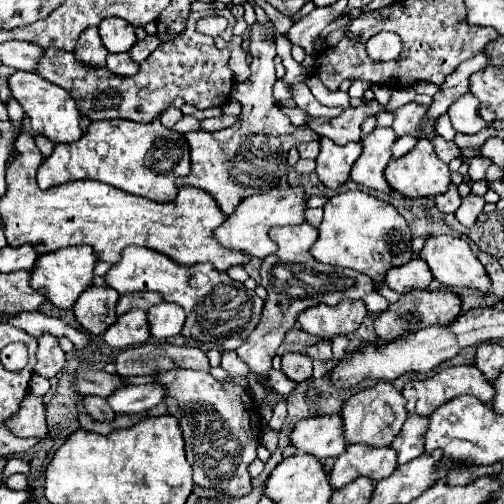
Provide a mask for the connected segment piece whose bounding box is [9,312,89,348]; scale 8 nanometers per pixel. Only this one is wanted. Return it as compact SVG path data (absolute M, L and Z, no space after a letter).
M19 312L19 314L11 316L9 324L25 328L25 332L29 332L35 338L39 338L45 332L57 334L57 336L67 336L69 340L73 340L75 348L85 348L89 344L87 334L65 324L61 318L51 318L51 316L45 316L41 312Z

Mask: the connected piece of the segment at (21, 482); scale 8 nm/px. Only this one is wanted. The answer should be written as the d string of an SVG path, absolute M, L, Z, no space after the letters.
M15 473L4 481L4 483L12 490L25 490L28 486L28 478L22 473Z

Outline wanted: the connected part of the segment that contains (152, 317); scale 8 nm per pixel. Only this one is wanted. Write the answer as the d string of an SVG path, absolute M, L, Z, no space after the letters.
M163 302L163 304L157 304L157 306L149 308L147 322L149 322L151 338L161 342L161 340L177 336L181 332L183 322L185 322L185 312L177 304Z

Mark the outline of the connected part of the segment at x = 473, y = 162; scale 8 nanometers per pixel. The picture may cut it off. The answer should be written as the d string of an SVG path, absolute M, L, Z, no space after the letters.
M461 156L461 160L465 164L469 164L469 178L471 182L477 182L477 180L483 180L483 158L481 156L475 156L475 158L465 158Z

